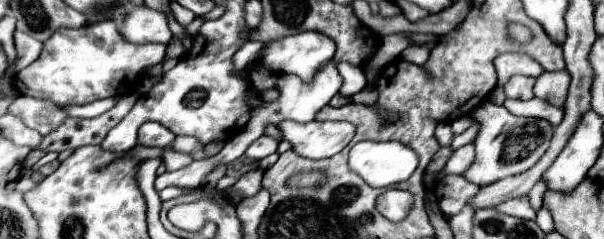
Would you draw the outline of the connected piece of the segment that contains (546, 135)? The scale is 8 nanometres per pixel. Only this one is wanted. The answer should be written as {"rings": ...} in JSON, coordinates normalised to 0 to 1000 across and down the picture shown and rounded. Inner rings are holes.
{"rings":[[[800,423],[790,456],[780,464],[780,490],[793,515],[793,556],[783,590],[786,674],[767,724],[767,741],[793,782],[800,774],[800,749],[836,749],[876,715],[876,699],[882,699],[909,623],[916,573],[916,531],[906,506],[853,490],[836,448],[813,423]]]}

